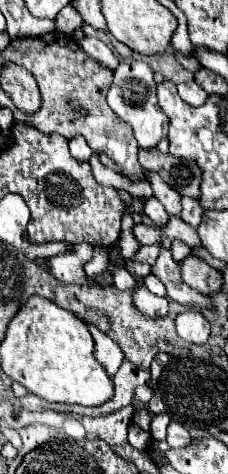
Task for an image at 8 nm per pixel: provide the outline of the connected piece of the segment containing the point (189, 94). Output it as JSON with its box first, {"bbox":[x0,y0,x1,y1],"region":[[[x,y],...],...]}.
{"bbox":[177,82,207,106],"region":[[[185,82],[185,84],[177,84],[177,92],[179,96],[191,104],[191,106],[201,106],[207,100],[207,92],[201,90],[201,86],[197,82]]]}

